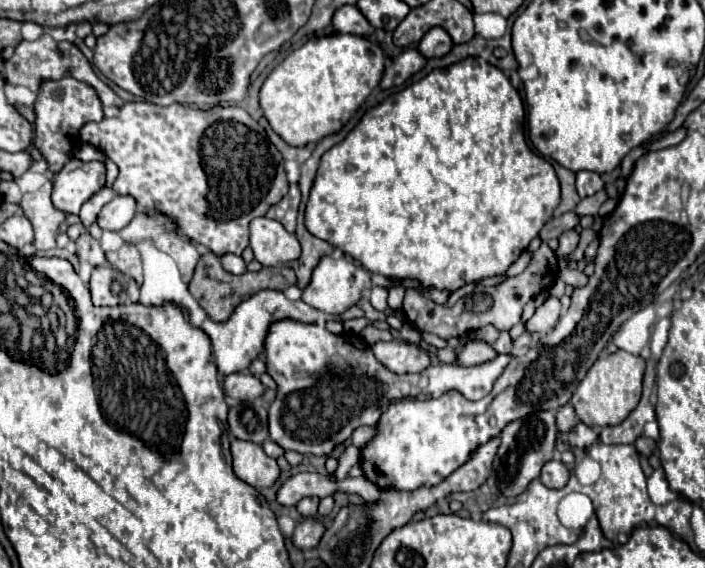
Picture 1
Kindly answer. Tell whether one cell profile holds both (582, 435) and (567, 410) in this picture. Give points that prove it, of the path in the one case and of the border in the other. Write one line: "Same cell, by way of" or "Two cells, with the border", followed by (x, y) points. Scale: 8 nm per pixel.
Two cells, with the border (561, 436), (567, 434), (567, 432), (570, 432), (571, 430), (574, 430), (574, 427), (577, 426), (577, 424), (580, 421)

